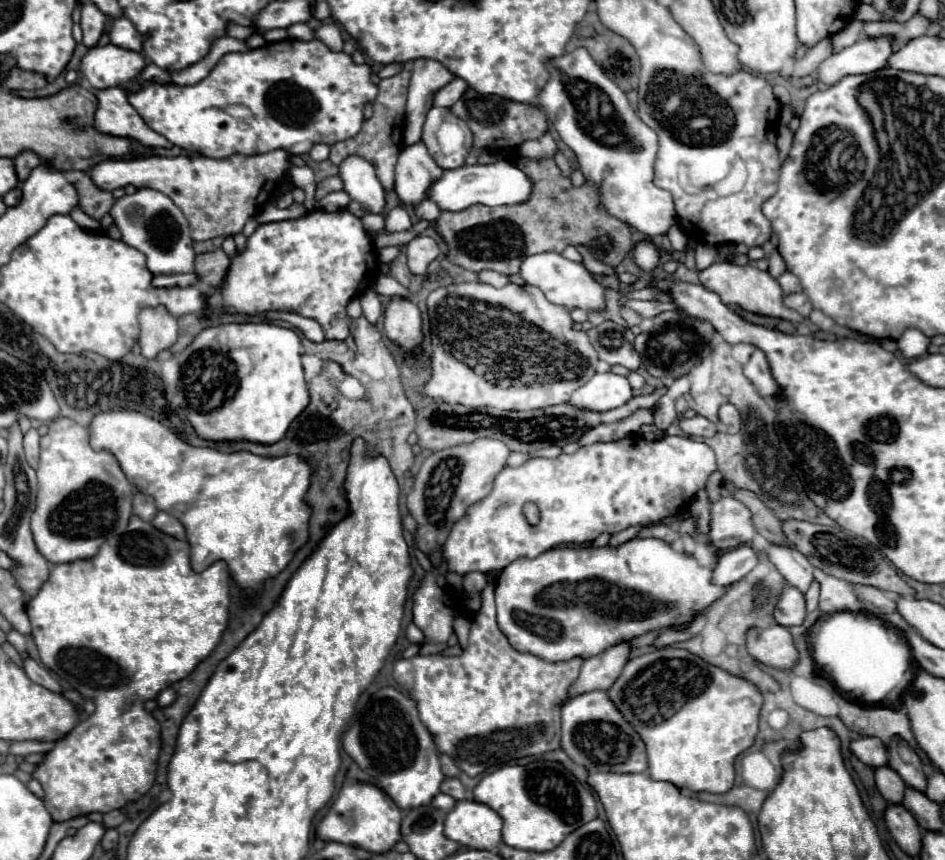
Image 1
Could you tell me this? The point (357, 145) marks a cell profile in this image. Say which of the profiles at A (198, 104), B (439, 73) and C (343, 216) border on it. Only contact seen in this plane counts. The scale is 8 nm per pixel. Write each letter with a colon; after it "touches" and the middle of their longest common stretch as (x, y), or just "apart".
A: touches (350, 137)
B: touches (405, 107)
C: apart

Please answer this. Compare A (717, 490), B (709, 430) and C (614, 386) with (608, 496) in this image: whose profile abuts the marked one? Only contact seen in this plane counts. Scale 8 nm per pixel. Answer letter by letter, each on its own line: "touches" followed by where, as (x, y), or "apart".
A: touches (708, 477)
B: touches (692, 436)
C: apart

